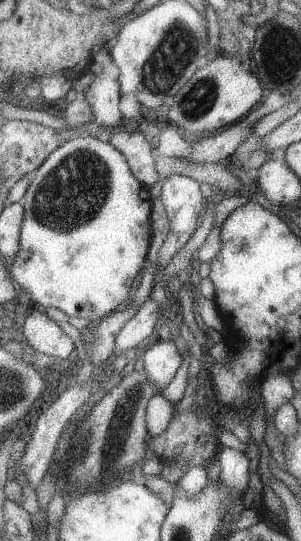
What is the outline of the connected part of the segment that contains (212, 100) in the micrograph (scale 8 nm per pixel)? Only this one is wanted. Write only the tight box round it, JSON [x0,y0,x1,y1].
[169,55,265,133]

